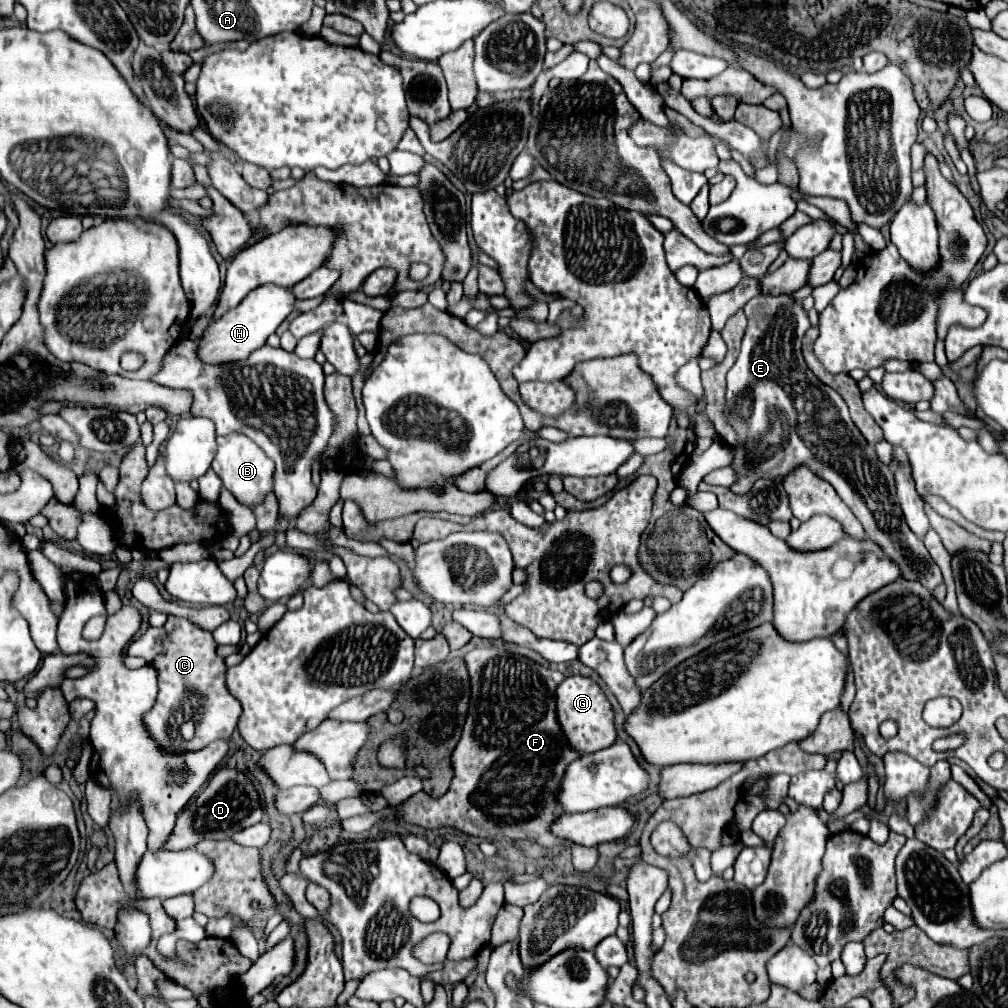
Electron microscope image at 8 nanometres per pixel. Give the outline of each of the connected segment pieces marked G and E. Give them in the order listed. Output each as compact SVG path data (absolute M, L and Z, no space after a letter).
M568 676L556 690L556 718L560 720L560 728L564 728L564 736L572 748L580 754L592 754L596 750L608 748L616 740L616 730L612 724L614 712L610 702L598 684L584 676Z
M754 296L746 304L744 314L748 318L748 330L742 340L740 356L726 376L726 404L724 404L724 416L738 436L738 442L730 446L734 458L730 468L734 468L736 476L740 476L732 490L736 494L746 494L758 478L784 476L798 464L808 464L814 474L818 474L820 478L834 486L842 502L854 512L854 516L864 526L868 538L876 540L876 544L880 544L884 552L888 552L888 556L896 560L896 564L900 566L900 576L904 580L920 580L928 590L934 590L936 586L944 584L940 568L930 558L922 540L918 540L914 532L908 528L902 516L902 508L896 498L896 480L892 478L892 466L882 464L878 460L874 446L866 442L866 438L852 422L848 406L840 398L840 394L836 394L836 390L832 390L830 386L822 384L806 368L800 346L804 332L810 328L810 322L802 306L794 304L790 296Z

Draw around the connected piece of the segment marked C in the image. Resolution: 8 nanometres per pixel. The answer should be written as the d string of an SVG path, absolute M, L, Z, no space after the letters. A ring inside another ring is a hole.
M168 616L166 624L162 628L148 628L146 634L142 634L138 640L134 640L128 646L130 656L140 656L146 660L148 666L156 668L158 672L158 696L156 704L144 714L144 724L148 732L152 732L152 738L160 742L160 748L166 752L194 752L200 748L206 748L214 740L230 740L232 732L236 728L236 722L242 714L240 702L228 692L226 688L226 664L224 658L216 652L216 642L210 630L204 630L190 622L188 618L180 616ZM196 690L204 700L200 702L198 716L194 718L196 734L190 742L184 740L170 740L168 728L174 726L176 710L182 708L184 696Z

